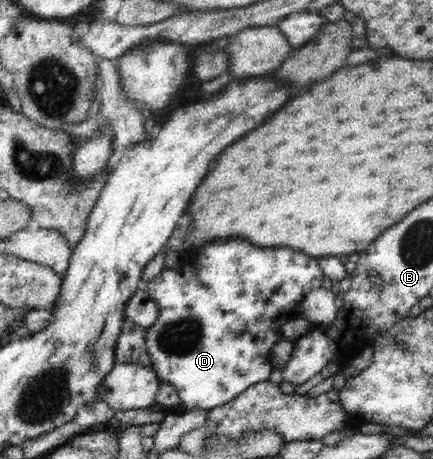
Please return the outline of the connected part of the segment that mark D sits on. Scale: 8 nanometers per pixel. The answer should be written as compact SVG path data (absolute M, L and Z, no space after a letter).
M217 239L217 241L213 241L211 245L207 245L207 257L203 259L203 269L183 264L177 264L172 268L164 267L159 275L156 275L144 286L145 291L151 295L160 311L158 318L149 327L146 327L145 331L145 346L151 358L151 368L161 381L170 383L175 387L181 401L188 409L211 410L215 407L221 407L223 403L229 403L231 399L235 399L236 395L241 395L247 387L269 379L269 375L274 370L273 364L269 360L271 359L271 349L284 339L281 327L289 319L299 316L297 311L299 301L309 291L321 287L325 276L317 258L311 257L305 252L293 251L287 247L277 247L277 249L275 247L257 247L253 243L245 243L239 239L233 239L233 241L231 239Z

